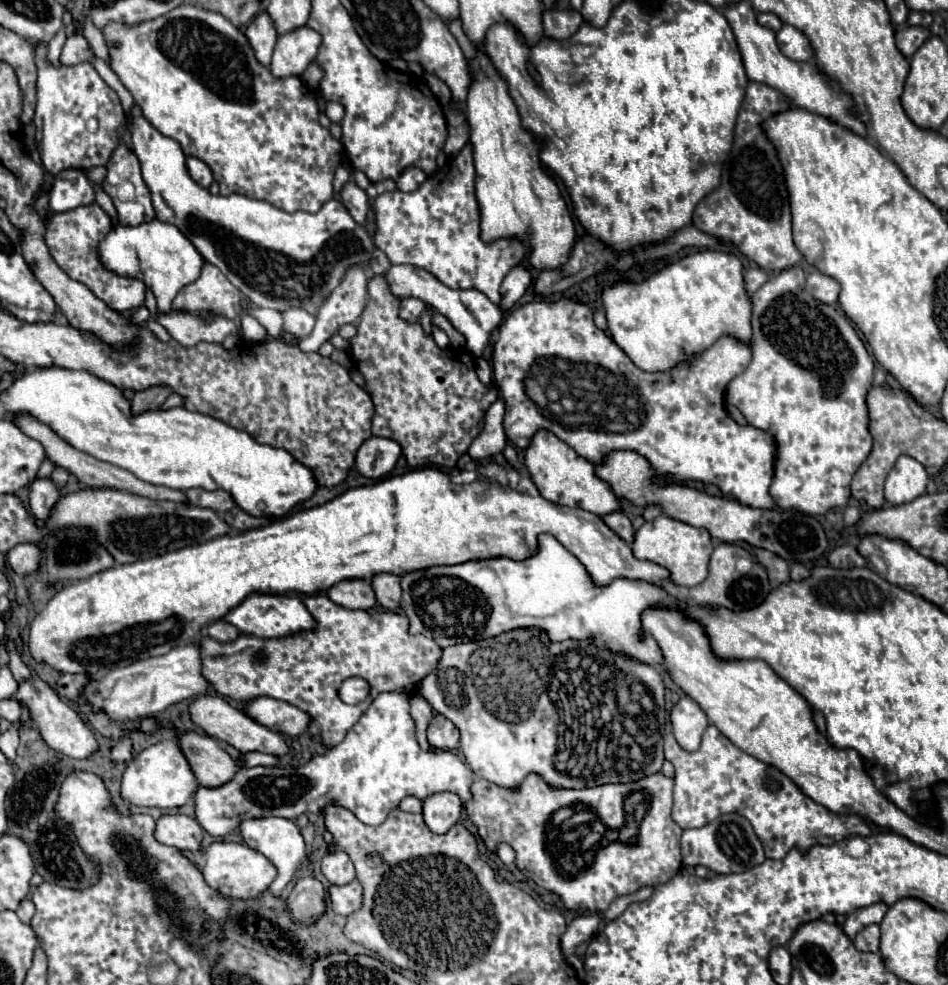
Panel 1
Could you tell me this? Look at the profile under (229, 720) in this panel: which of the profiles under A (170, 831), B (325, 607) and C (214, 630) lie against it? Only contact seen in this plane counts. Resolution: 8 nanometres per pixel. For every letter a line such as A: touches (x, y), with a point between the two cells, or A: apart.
A: apart
B: touches (220, 695)
C: apart

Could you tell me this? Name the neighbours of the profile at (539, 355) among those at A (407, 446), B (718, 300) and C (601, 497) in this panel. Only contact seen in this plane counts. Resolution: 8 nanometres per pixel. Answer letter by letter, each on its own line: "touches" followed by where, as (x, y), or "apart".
A: touches (497, 389)
B: touches (699, 352)
C: touches (563, 442)

